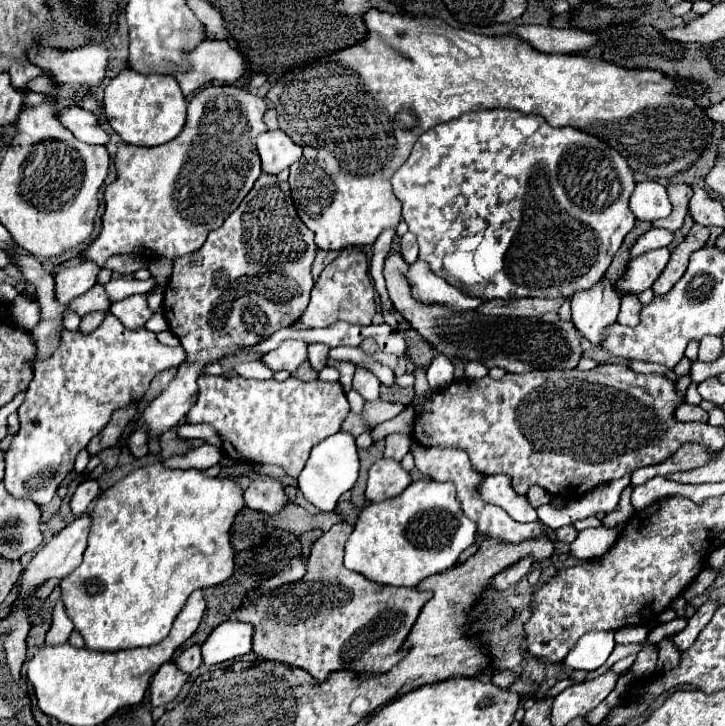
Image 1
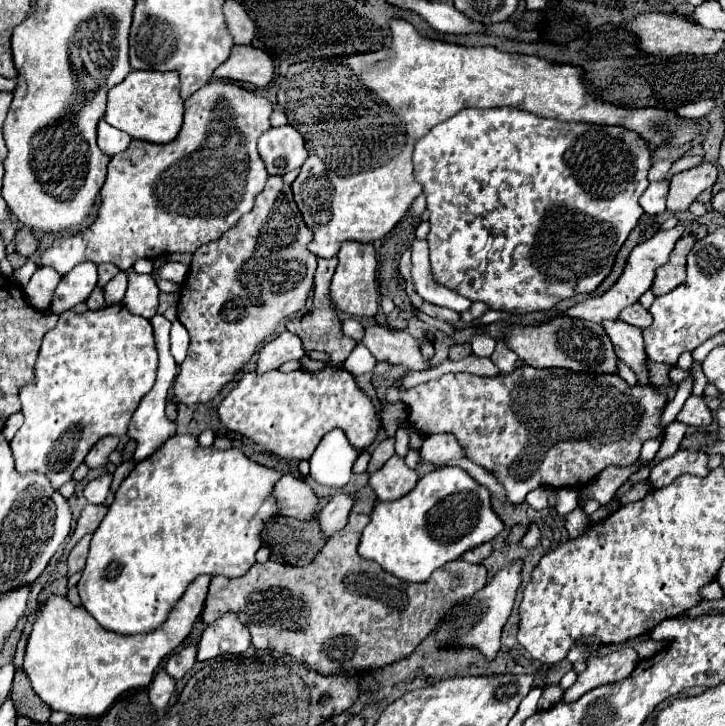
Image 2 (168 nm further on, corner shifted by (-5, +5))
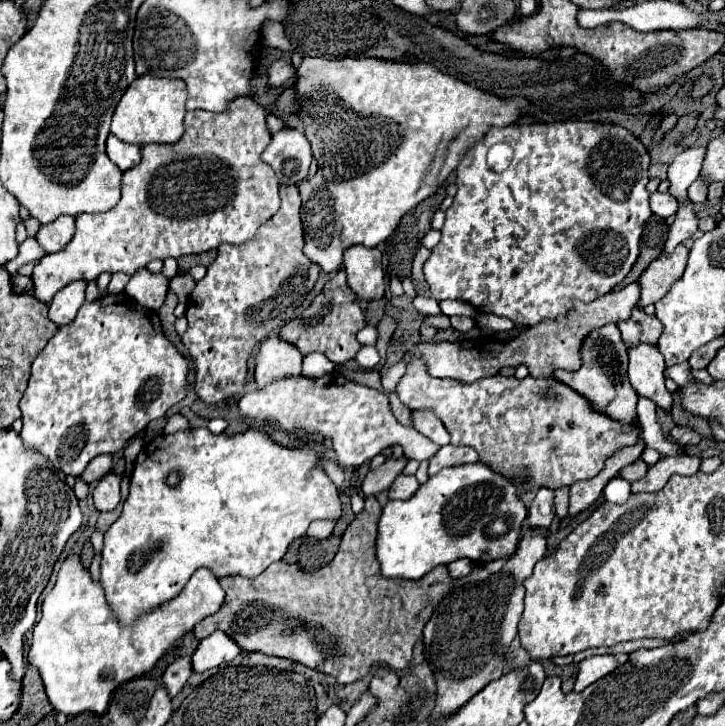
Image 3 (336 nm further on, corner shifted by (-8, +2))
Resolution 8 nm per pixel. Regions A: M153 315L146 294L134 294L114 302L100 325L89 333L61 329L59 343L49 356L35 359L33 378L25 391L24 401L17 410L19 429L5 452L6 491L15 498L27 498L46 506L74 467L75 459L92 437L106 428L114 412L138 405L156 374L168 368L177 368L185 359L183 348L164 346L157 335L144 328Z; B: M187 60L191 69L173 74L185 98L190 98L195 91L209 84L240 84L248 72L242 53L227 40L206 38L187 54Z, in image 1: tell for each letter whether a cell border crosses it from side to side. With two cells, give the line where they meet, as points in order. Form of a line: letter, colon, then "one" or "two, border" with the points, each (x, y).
A: two, border (109, 312), (128, 328), (142, 327)
B: one

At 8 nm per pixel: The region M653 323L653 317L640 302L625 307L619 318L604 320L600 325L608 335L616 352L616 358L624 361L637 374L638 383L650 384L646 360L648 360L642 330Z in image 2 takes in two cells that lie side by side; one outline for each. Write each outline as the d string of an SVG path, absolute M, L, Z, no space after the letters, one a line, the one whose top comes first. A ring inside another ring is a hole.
M640 302L634 303L630 307L625 307L620 312L619 319L641 330L646 329L646 327L649 327L653 323L651 312L645 309Z
M604 320L600 325L608 335L616 352L616 358L624 361L637 374L638 383L650 384L646 360L648 360L642 330L621 320Z

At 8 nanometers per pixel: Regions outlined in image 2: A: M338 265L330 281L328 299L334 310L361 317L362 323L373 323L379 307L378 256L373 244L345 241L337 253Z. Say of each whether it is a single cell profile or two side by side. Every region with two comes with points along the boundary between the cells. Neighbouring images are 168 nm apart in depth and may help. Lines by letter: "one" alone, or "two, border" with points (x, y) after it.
A: one

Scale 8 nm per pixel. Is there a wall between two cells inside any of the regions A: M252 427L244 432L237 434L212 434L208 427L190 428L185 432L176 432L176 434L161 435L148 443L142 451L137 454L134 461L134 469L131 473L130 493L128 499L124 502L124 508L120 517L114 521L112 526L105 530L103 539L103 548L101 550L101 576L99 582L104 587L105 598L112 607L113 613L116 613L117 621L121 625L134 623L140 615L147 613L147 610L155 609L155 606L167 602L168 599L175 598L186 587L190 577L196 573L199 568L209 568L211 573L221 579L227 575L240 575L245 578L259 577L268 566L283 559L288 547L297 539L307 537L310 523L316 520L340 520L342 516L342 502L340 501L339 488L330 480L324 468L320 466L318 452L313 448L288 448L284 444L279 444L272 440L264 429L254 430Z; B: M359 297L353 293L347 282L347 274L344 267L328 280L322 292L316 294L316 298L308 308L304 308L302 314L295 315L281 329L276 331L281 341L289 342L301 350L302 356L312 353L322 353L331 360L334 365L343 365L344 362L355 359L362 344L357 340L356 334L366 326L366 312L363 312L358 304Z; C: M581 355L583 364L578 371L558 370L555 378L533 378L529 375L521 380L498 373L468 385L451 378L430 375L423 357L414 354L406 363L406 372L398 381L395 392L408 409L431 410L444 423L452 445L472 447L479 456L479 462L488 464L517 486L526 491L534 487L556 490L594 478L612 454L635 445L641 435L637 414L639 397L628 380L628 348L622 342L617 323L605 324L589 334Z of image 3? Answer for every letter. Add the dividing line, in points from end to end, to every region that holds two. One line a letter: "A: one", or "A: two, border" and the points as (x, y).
A: one
B: one
C: two, border (554, 378), (577, 391), (591, 409), (603, 413), (622, 424), (635, 424), (638, 427)

